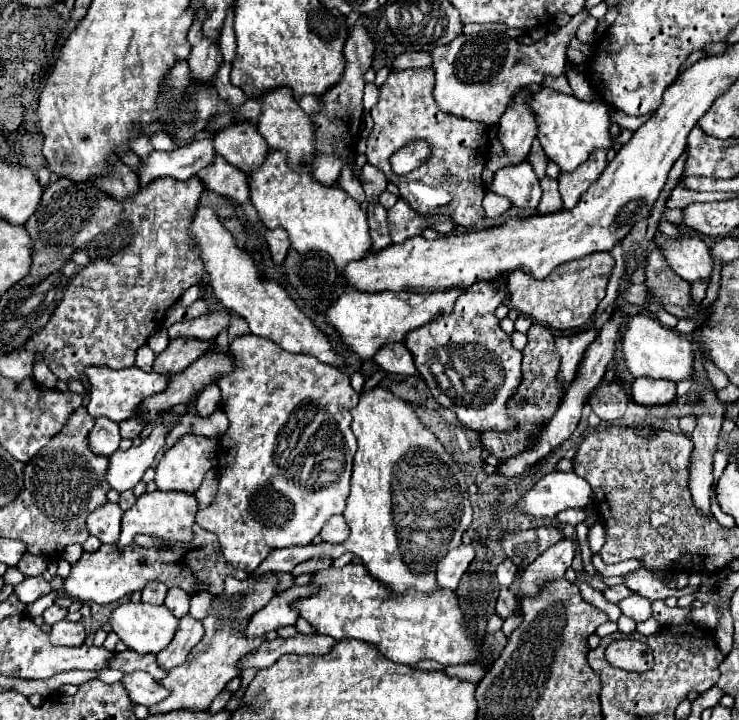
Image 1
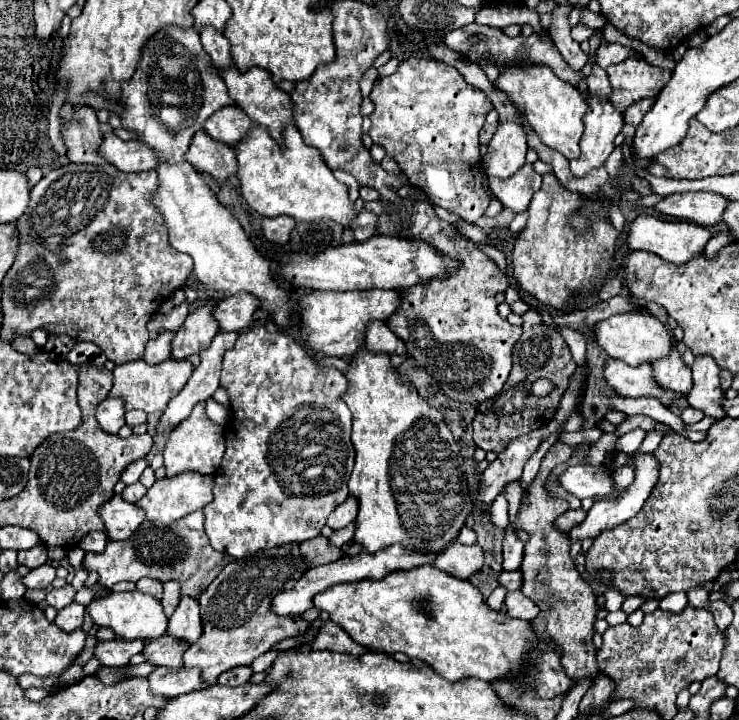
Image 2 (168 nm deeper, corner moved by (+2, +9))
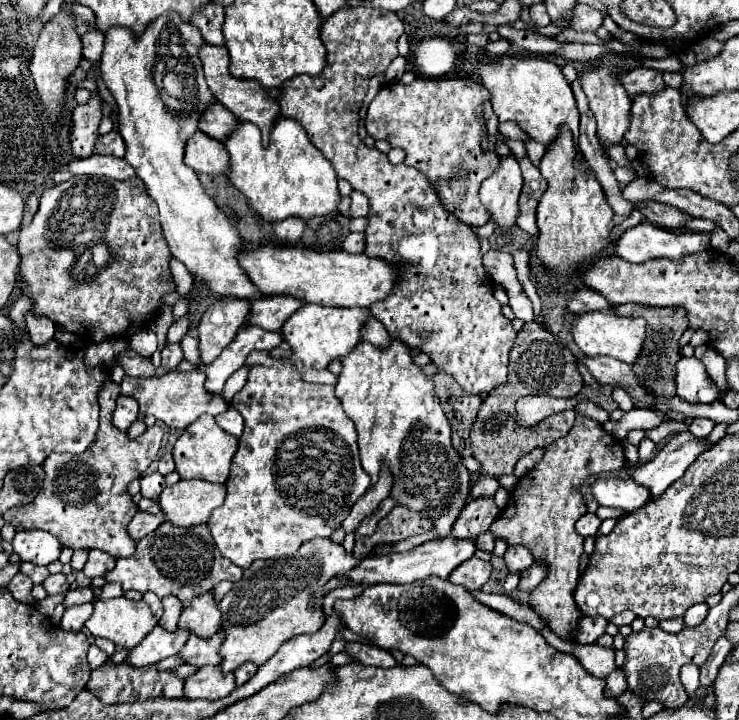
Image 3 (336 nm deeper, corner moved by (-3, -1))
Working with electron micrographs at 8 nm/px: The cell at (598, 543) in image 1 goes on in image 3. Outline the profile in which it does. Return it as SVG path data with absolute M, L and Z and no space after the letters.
M689 431L677 433L655 455L653 461L645 465L627 463L627 469L631 471L637 483L643 483L651 491L651 499L657 499L671 483L683 477L683 473L693 463L693 459L697 459L711 445L713 445L711 441L699 439Z

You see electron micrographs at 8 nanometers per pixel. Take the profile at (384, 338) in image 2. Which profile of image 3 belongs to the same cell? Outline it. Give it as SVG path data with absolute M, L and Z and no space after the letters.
M375 317L367 319L367 323L363 325L363 331L361 331L361 337L363 337L363 341L373 343L375 347L387 347L387 343L389 343L389 333L387 333L387 329L385 329L383 323L377 321Z

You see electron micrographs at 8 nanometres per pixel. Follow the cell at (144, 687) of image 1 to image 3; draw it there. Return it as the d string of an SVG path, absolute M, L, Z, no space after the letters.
M219 665L201 667L195 675L185 679L185 699L217 701L235 689L235 675L223 675Z

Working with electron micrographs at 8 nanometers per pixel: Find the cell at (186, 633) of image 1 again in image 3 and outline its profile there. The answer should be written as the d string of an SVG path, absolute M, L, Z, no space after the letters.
M203 593L191 601L189 607L183 609L179 619L179 629L189 629L199 637L211 637L221 627L223 613L213 597L213 593Z

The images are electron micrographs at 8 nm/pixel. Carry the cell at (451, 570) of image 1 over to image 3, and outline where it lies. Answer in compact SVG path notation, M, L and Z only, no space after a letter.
M475 557L459 565L449 575L449 581L455 585L463 585L467 591L475 591L475 589L481 589L489 581L489 573L491 573L491 563Z

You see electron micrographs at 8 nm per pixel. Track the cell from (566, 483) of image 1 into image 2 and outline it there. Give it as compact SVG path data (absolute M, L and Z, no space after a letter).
M590 465L568 467L558 477L558 483L564 491L572 493L578 499L594 497L594 495L608 495L614 489L612 475L602 471L600 467L590 467Z

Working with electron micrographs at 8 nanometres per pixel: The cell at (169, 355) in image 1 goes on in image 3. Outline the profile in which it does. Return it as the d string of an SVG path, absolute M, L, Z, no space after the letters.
M221 297L203 313L197 327L203 365L213 363L213 359L235 339L237 331L247 323L247 315L249 301L235 297Z

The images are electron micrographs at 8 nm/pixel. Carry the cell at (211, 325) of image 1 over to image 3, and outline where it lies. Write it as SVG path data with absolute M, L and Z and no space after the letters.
M291 295L255 299L251 301L249 323L259 325L267 331L279 331L283 323L291 317L291 313L295 313L299 307L303 307L301 299L291 299Z

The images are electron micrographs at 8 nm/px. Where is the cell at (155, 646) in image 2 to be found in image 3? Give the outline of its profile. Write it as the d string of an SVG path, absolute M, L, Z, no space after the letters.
M223 631L215 633L209 639L199 639L197 635L189 635L187 645L181 651L181 657L185 663L191 663L195 667L205 665L219 665L219 647L223 643Z

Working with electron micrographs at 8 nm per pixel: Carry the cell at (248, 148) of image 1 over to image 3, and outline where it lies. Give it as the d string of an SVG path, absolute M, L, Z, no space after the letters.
M213 101L207 105L207 109L203 111L201 119L199 119L199 129L203 133L207 133L209 137L213 139L219 139L223 141L231 131L233 127L237 125L237 119L235 115L231 115L231 111L227 111L221 103Z

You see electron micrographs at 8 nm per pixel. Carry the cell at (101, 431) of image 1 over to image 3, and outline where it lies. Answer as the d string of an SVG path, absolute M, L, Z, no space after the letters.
M119 395L117 397L117 409L113 413L113 425L121 431L127 431L131 427L131 423L137 419L139 415L139 403L135 403L135 399Z

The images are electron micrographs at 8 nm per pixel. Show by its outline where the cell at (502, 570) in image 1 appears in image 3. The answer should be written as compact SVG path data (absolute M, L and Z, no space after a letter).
M521 545L509 547L507 553L505 553L505 563L507 563L507 567L509 567L511 573L527 569L531 565L531 561L533 561L531 551L527 551L527 547L521 547Z

